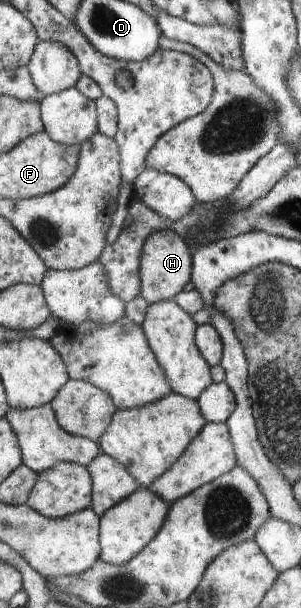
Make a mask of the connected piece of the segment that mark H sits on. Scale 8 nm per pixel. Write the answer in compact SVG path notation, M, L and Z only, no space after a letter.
M174 230L154 232L148 242L144 244L144 256L141 264L142 289L141 296L148 300L150 305L175 300L184 286L191 282L194 272L193 251L191 246L180 236L176 236Z

